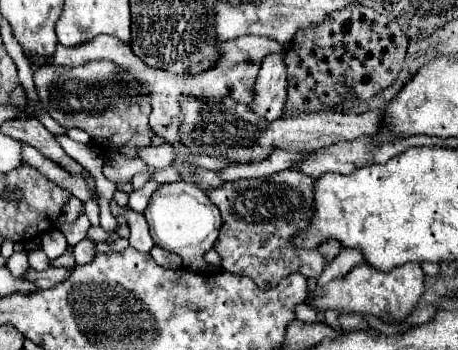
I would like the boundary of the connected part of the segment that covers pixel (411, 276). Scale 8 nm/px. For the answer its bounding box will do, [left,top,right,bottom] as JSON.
[311,250,423,322]

